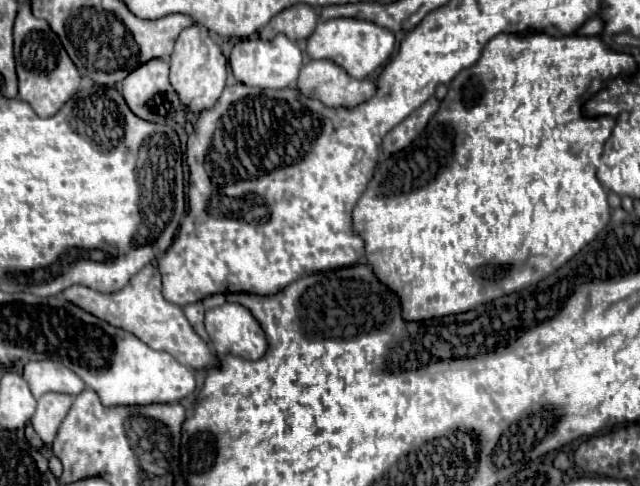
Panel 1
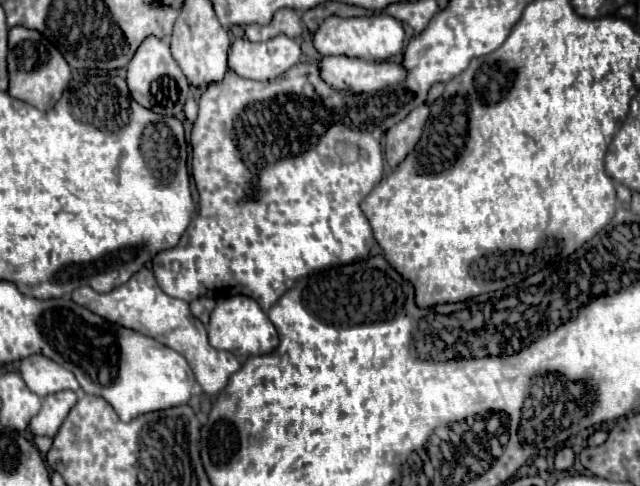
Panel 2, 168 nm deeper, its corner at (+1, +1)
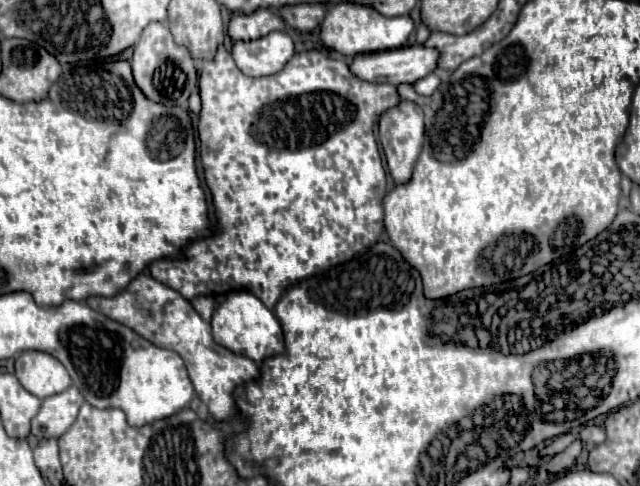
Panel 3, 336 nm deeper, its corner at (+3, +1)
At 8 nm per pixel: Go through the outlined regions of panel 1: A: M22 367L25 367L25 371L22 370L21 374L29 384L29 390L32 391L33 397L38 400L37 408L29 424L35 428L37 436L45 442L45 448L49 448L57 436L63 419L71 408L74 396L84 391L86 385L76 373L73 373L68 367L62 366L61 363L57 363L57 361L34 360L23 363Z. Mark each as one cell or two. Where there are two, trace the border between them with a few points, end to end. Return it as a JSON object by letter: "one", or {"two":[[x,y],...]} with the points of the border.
{"A":{"two":[[73,396],[65,392],[49,391],[37,399]]}}

